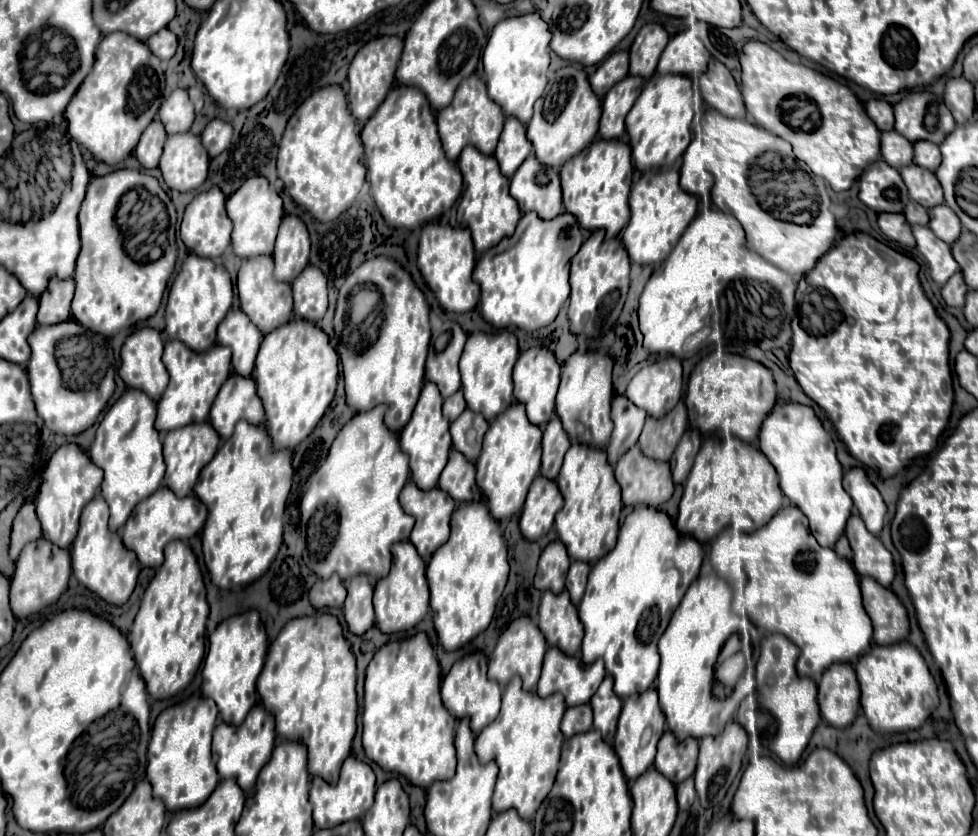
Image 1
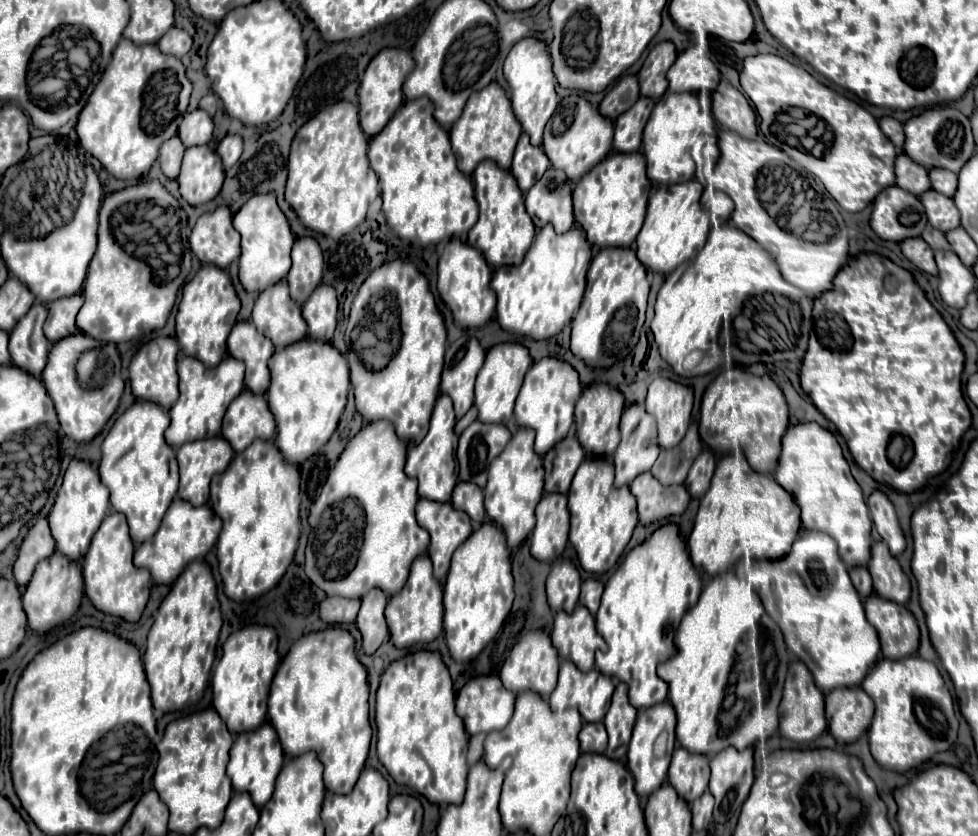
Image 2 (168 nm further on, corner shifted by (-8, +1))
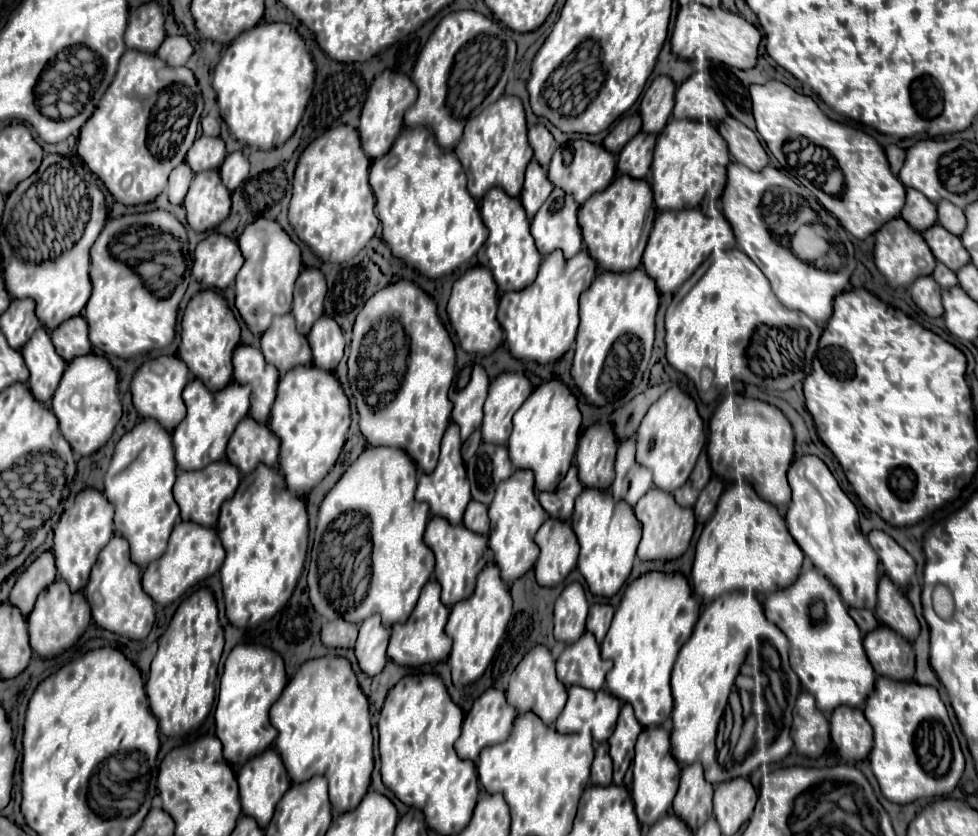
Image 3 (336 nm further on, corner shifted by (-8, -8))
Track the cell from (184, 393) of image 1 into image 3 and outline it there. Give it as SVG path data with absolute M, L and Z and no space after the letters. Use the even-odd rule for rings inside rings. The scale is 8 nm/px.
M200 380L188 382L184 388L184 404L188 408L186 418L180 422L180 426L174 430L172 442L176 452L176 462L180 470L202 470L212 462L218 462L224 458L226 444L230 436L234 434L238 422L248 414L250 408L250 388L242 384L228 384L224 390L212 394Z

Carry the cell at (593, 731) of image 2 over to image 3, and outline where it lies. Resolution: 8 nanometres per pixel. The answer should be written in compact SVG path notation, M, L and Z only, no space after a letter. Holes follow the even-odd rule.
M606 742L596 748L596 756L592 762L592 784L594 786L610 786L612 784L612 758L608 758Z

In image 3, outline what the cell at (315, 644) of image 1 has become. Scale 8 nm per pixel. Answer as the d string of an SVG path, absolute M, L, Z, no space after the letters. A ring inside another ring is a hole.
M324 656L318 660L308 660L304 666L300 666L300 670L284 688L284 694L270 708L270 722L278 730L274 748L280 754L294 784L308 782L312 776L326 776L330 784L330 802L334 812L344 814L360 804L360 800L368 792L374 768L374 736L368 698L362 694L356 674L352 672L352 666L346 658Z

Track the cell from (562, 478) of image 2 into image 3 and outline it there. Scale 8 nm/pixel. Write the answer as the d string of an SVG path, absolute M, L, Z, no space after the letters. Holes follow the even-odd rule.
M572 466L572 470L568 470L564 480L558 484L558 490L552 494L540 492L538 500L550 518L556 518L560 522L568 522L574 512L574 502L582 494L582 490L584 490L584 486L578 480L576 466Z

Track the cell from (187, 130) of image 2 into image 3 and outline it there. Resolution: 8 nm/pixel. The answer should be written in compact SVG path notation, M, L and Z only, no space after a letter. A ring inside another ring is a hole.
M202 136L192 144L192 150L188 152L188 166L192 172L204 172L204 170L218 170L226 158L226 146L220 138L208 138Z

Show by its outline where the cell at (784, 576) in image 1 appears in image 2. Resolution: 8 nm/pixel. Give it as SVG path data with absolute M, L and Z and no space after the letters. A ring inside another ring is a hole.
M800 529L798 537L792 543L790 553L786 553L784 557L780 559L742 559L738 565L756 585L756 591L764 599L768 615L782 629L788 649L810 669L814 683L822 693L828 693L828 689L836 689L836 687L860 685L870 665L878 659L880 641L876 637L876 629L872 629L872 625L866 619L860 593L852 585L848 569L836 553L836 543L828 535L810 531L810 529Z

